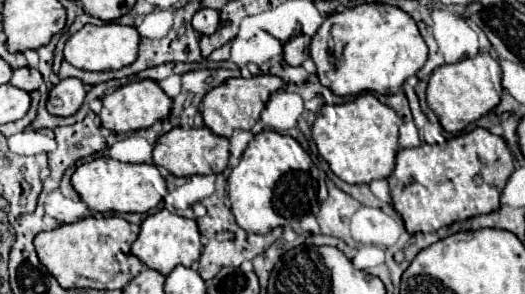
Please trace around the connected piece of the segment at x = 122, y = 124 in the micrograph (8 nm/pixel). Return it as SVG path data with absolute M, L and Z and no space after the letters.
M142 79L104 95L100 121L102 121L102 127L112 129L116 133L138 131L138 129L152 127L156 121L162 121L170 113L170 107L172 107L172 99L158 87L158 83L152 79Z

